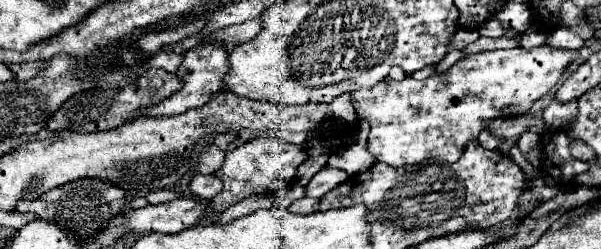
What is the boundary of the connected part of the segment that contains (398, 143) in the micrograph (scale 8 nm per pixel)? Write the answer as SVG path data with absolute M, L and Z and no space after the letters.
M522 46L518 48L512 48L512 50L488 50L488 52L478 52L478 54L468 54L464 56L462 60L458 60L450 70L442 72L442 74L432 74L430 78L426 80L414 80L414 78L404 78L402 82L396 82L396 80L382 80L378 82L376 86L372 88L360 88L360 90L354 90L350 92L352 100L354 100L354 110L356 110L356 118L358 120L366 120L370 124L370 134L368 134L368 152L376 158L376 162L386 162L394 168L400 168L400 166L412 166L412 164L420 164L422 160L428 160L428 158L438 158L438 160L444 160L444 162L456 162L460 158L460 154L464 154L466 150L466 144L476 140L478 134L486 128L486 122L488 120L494 120L494 118L502 118L502 116L522 116L530 110L530 106L542 98L544 94L548 94L550 88L554 88L558 84L558 80L562 78L562 72L564 68L578 56L576 50L558 50L558 48L550 48L550 46L538 46L538 48L532 48L532 50L526 50Z

